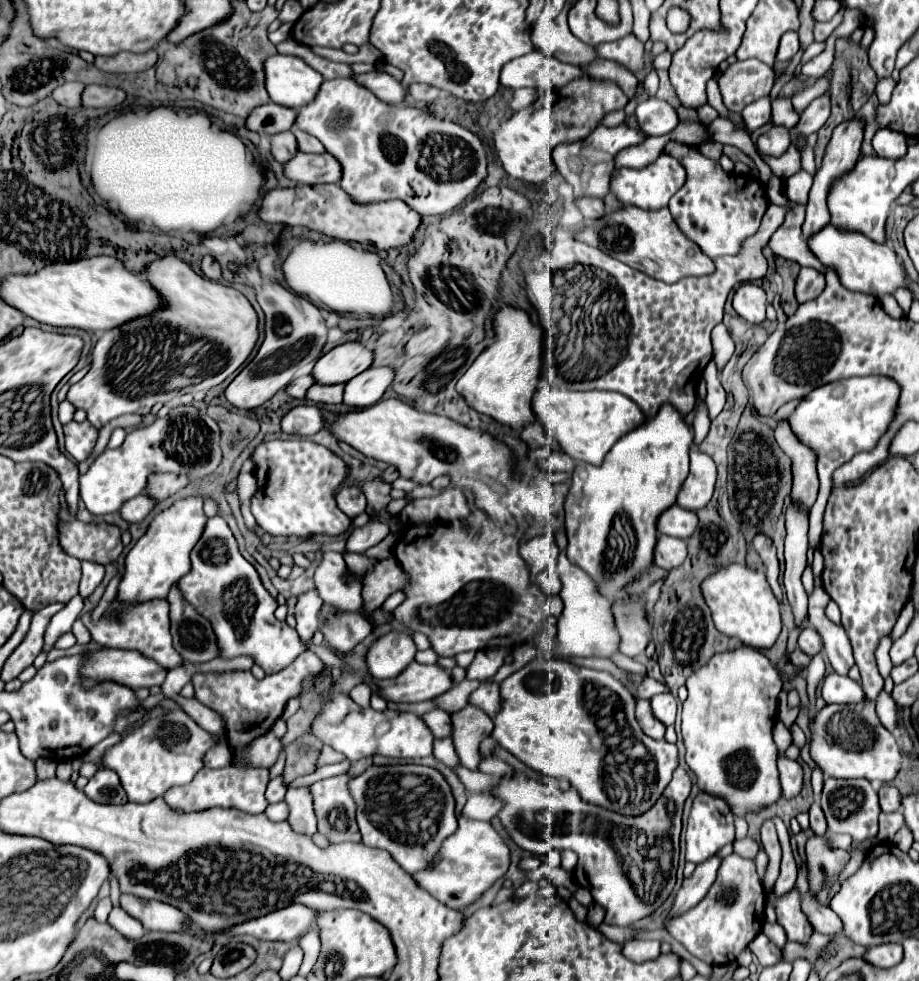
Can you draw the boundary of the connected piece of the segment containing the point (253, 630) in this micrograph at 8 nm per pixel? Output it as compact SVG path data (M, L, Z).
M221 516L209 518L209 522L203 530L203 536L191 550L191 570L189 570L189 574L185 574L179 580L179 588L181 588L183 596L193 604L193 608L197 608L197 612L201 612L213 624L213 630L217 632L217 640L221 644L223 658L249 654L255 658L255 662L259 666L267 668L267 672L273 674L273 672L279 672L281 668L289 666L301 654L301 650L305 650L305 646L297 638L297 632L293 628L289 628L285 622L279 622L275 618L273 612L277 608L277 600L269 596L269 592L263 588L263 584L257 576L257 570L241 556L237 540Z

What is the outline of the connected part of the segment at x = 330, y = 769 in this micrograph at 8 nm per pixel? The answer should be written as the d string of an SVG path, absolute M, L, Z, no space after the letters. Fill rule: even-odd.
M346 759L340 763L325 765L317 769L313 774L309 774L308 777L311 778L312 784L324 778L345 774L349 768L350 761Z

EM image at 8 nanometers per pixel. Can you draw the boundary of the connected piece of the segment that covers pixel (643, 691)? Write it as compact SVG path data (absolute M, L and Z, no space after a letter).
M645 678L641 684L639 684L639 696L641 698L647 698L647 696L655 696L655 694L661 694L661 692L667 692L667 686L659 680L653 680L653 678Z

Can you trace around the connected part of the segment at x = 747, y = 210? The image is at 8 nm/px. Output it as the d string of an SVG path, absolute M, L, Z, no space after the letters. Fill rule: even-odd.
M671 142L665 152L673 152L685 170L689 172L689 180L685 188L681 188L673 200L669 200L669 210L677 220L677 226L695 242L709 258L719 256L735 256L741 248L741 242L757 232L761 216L765 214L769 200L765 194L765 186L747 174L725 174L719 164L699 154L697 148L687 144Z

